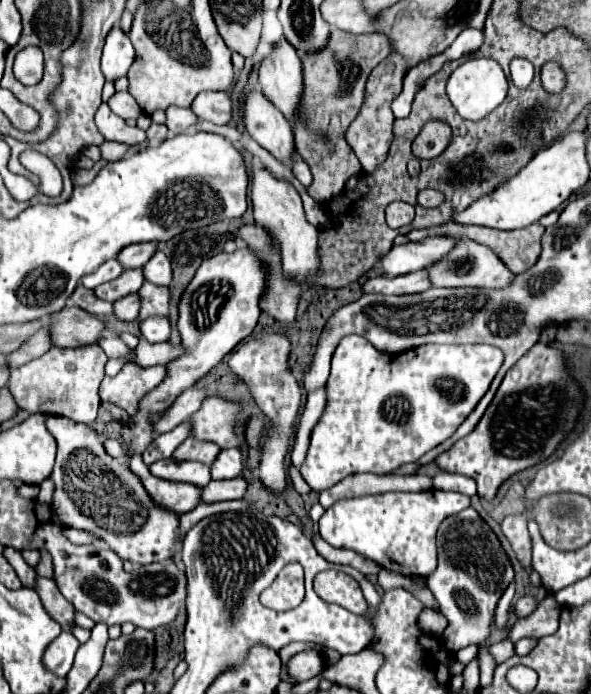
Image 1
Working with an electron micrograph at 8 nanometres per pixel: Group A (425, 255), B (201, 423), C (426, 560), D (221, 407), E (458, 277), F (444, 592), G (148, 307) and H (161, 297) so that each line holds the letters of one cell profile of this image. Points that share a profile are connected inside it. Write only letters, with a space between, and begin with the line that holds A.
A
B D
C
E
F
G H

